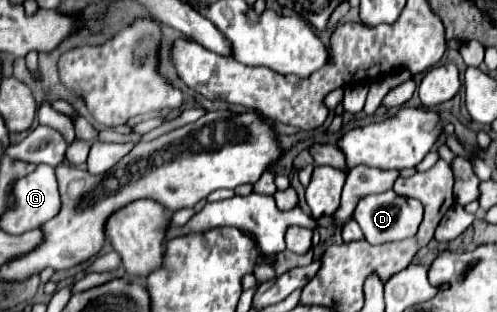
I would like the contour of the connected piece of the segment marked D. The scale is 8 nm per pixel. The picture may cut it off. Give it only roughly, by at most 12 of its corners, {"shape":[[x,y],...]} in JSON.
{"shape":[[394,189],[360,199],[352,217],[370,245],[414,237],[424,213]]}

